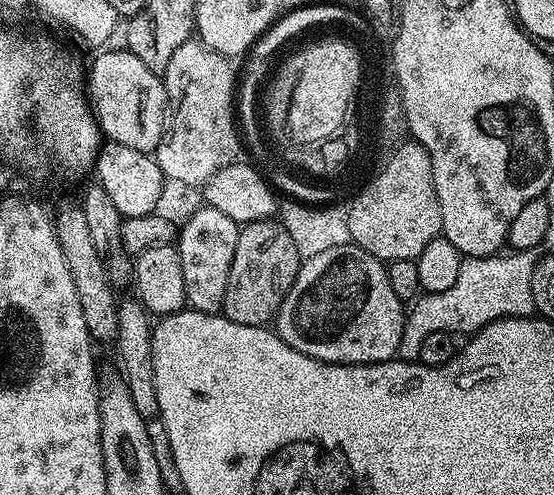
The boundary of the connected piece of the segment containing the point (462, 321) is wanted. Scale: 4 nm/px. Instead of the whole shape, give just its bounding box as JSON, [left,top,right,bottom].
[397,251,538,361]

